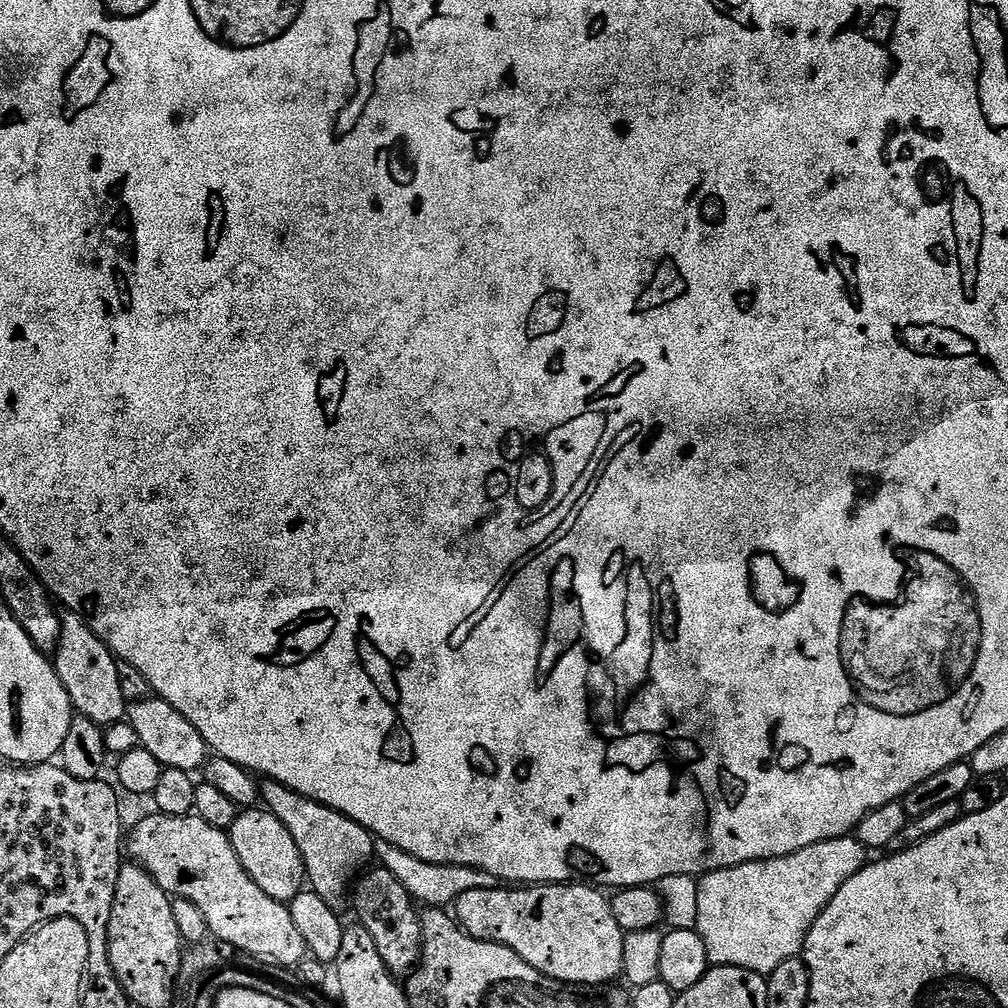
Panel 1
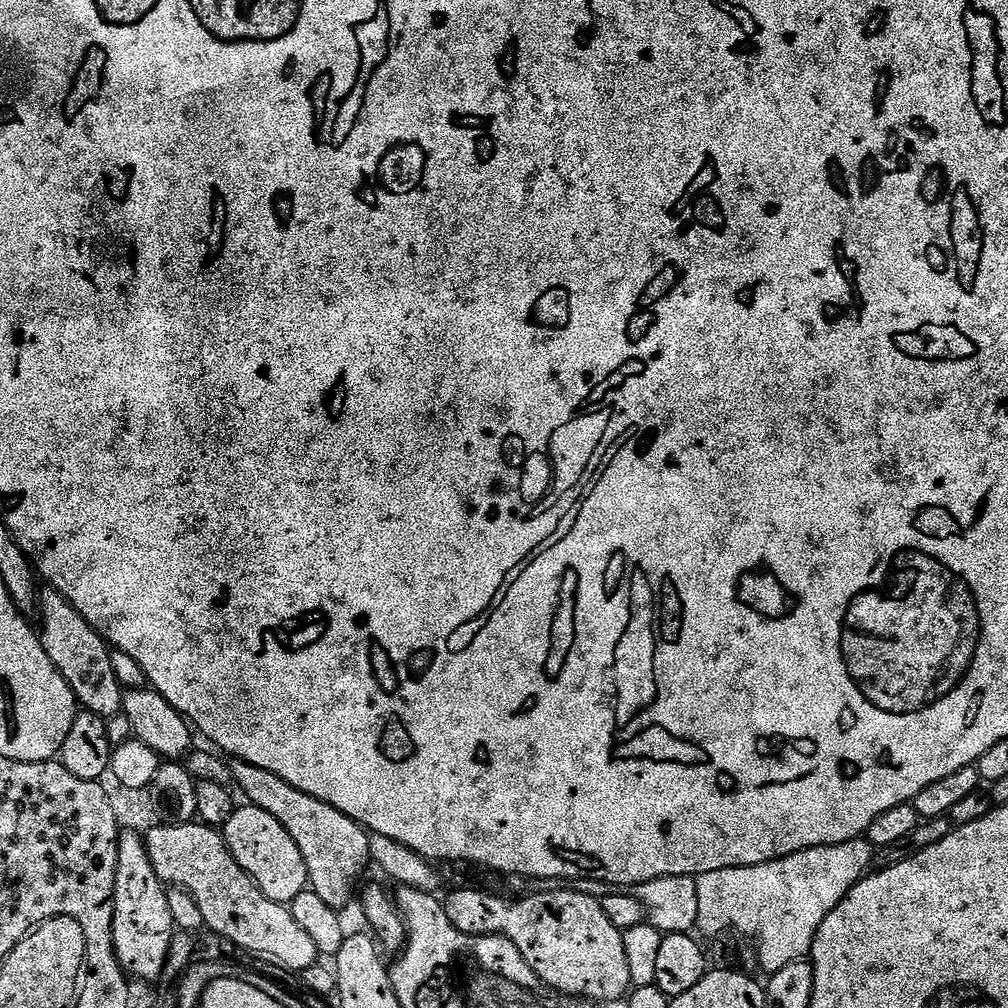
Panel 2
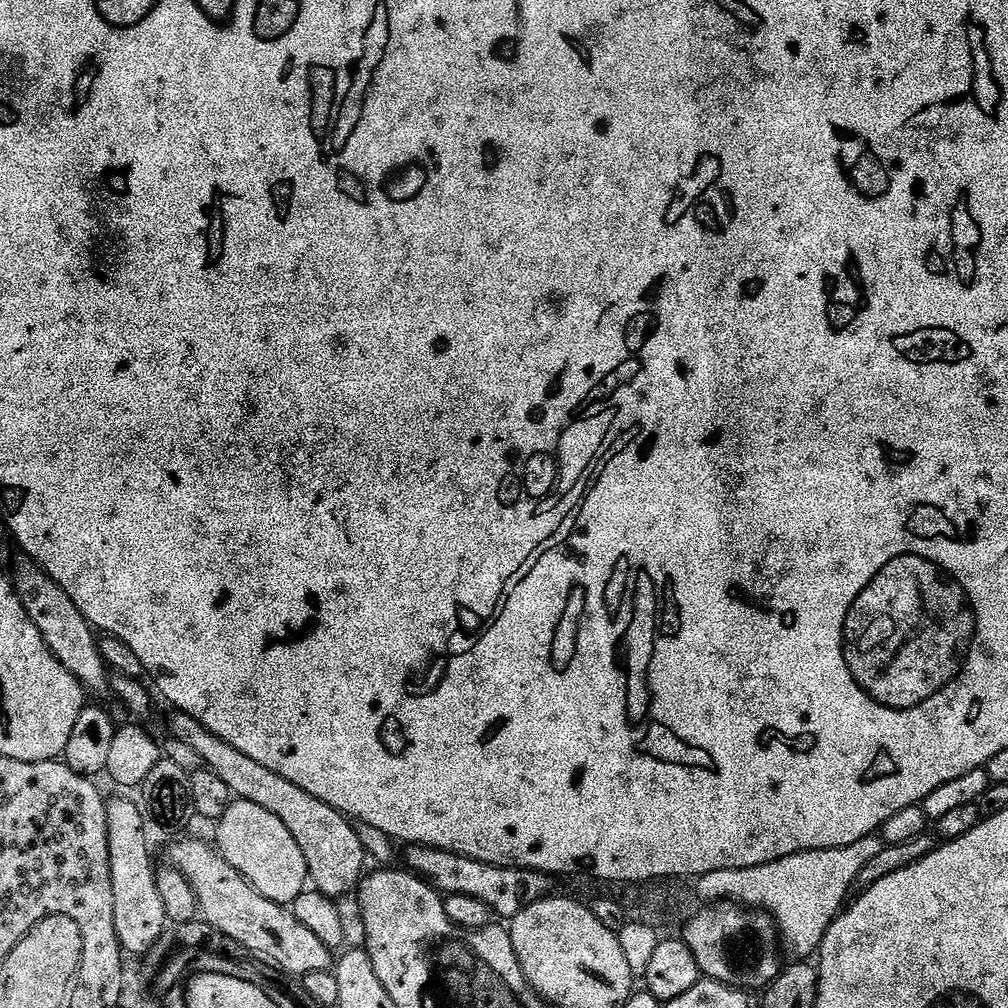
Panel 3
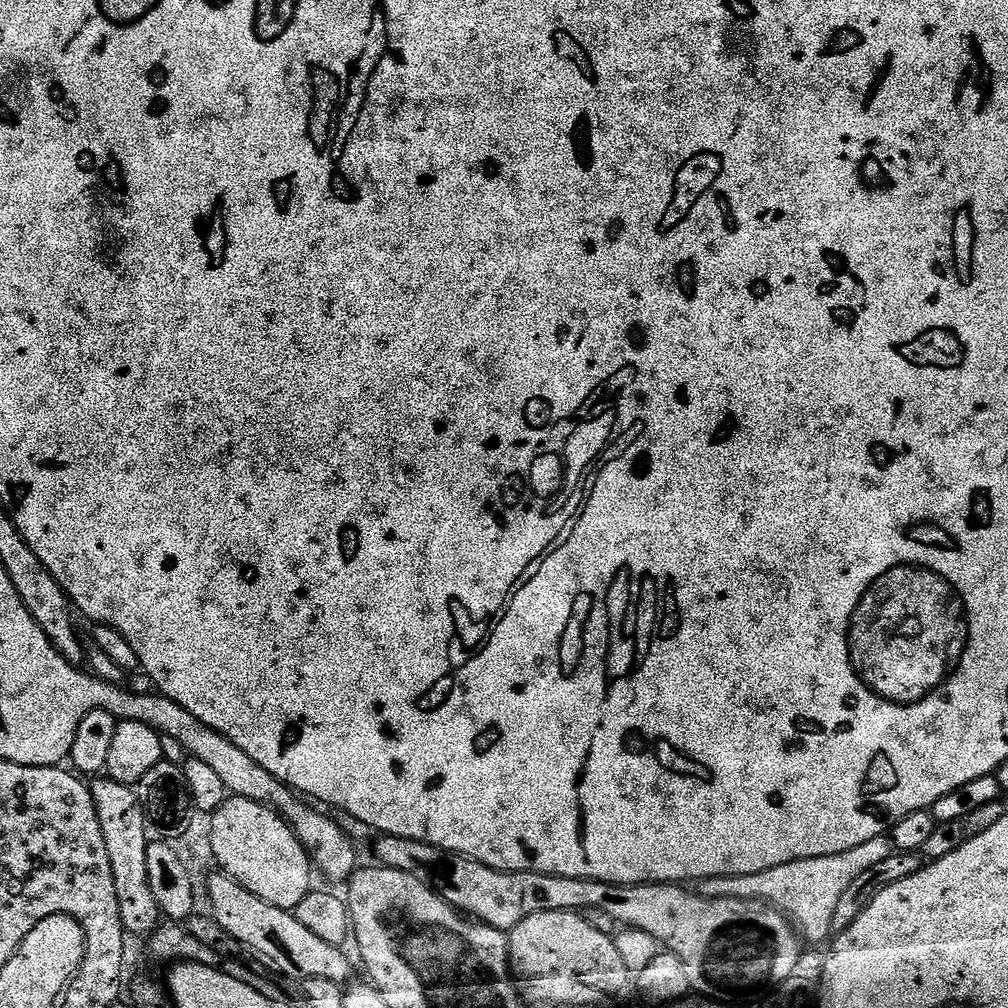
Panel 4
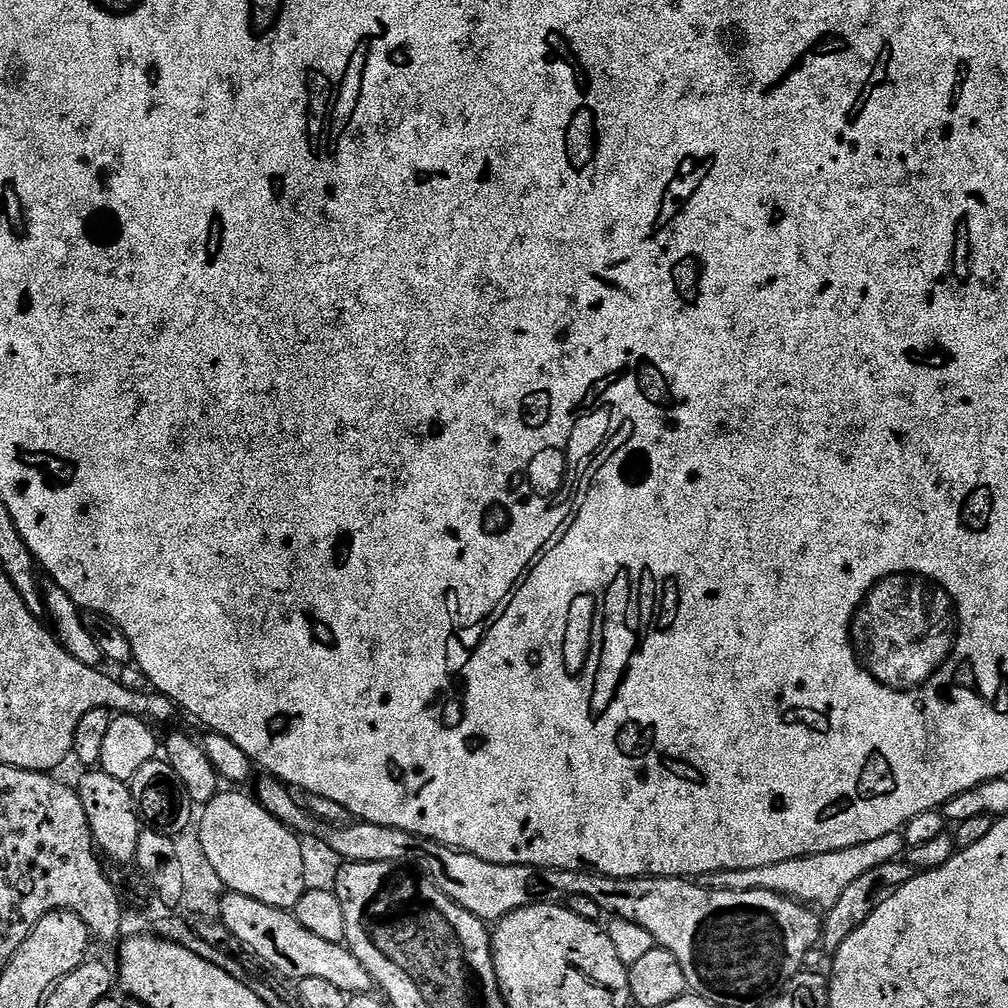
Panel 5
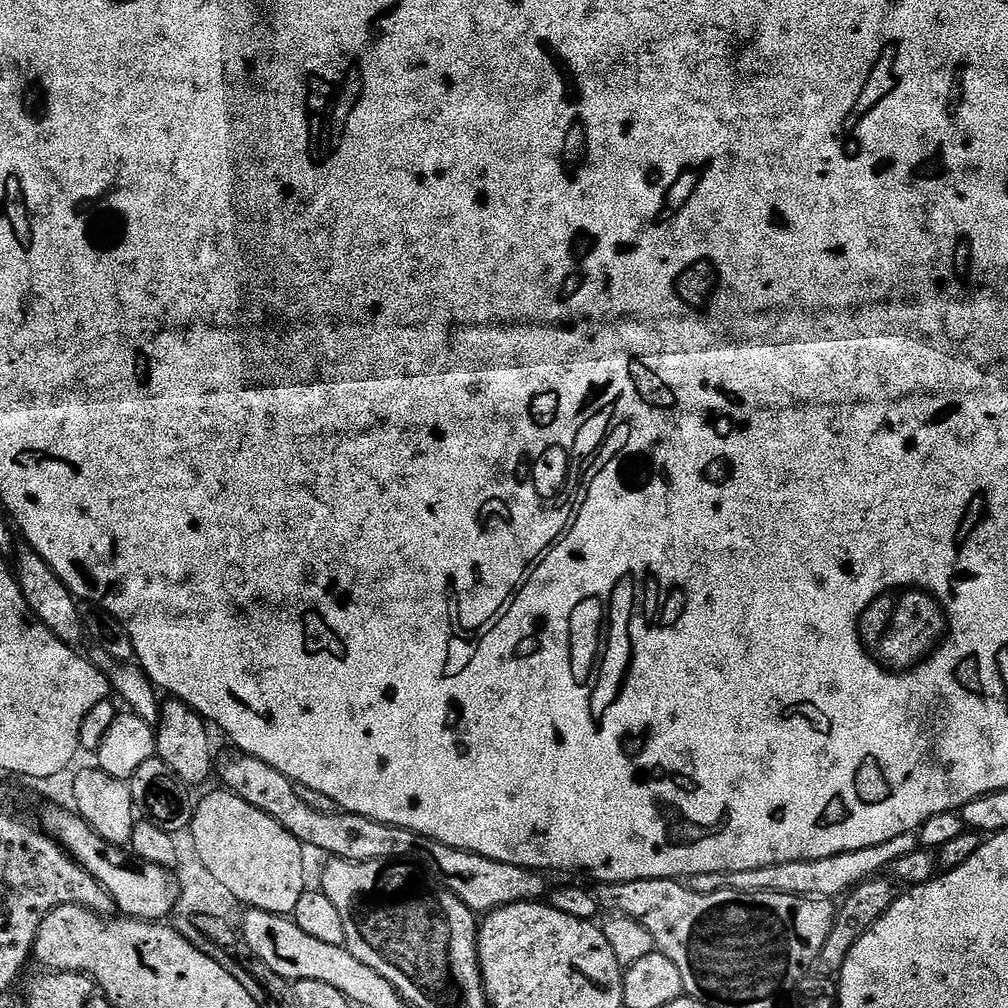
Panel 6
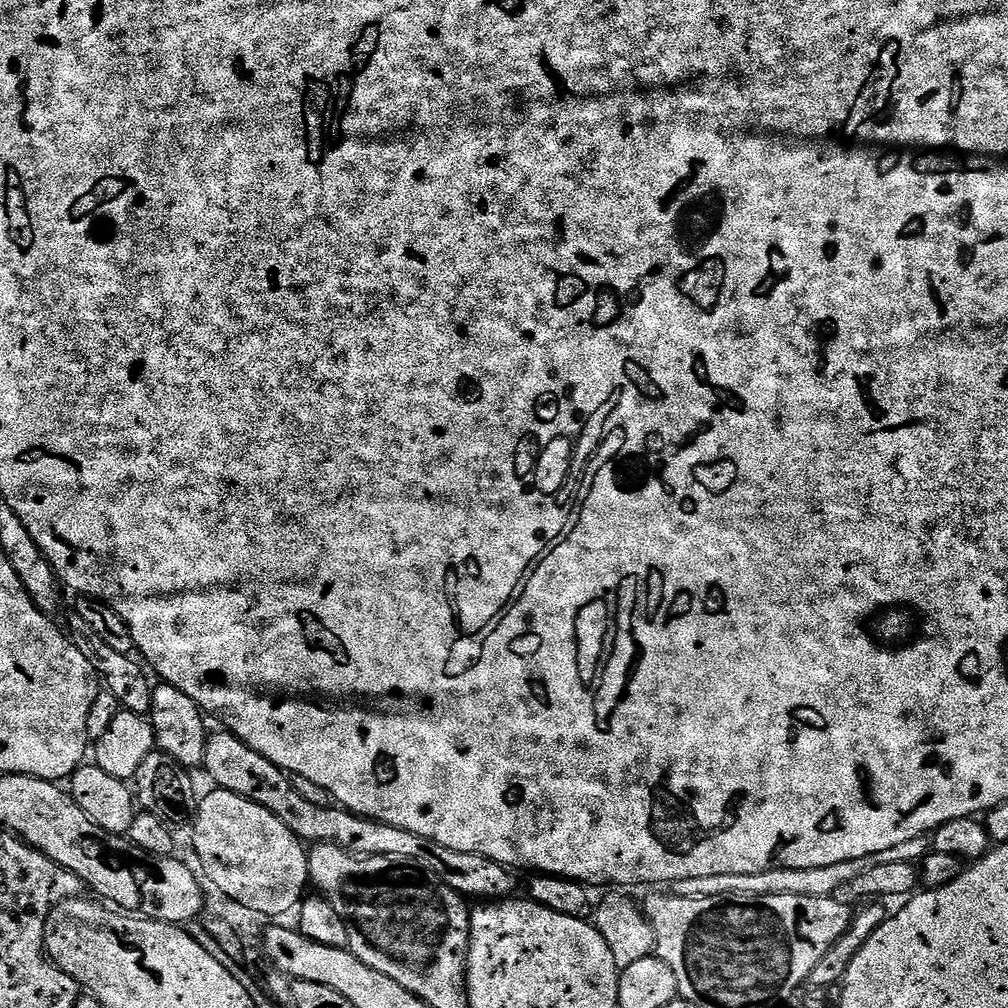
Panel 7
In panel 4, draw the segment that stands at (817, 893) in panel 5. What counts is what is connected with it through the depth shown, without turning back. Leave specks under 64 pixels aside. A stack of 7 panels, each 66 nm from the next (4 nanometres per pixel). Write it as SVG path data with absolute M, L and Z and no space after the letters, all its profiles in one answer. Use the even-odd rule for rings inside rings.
M887 835L870 838L870 842L862 842L862 846L854 846L854 850L846 850L842 854L830 854L826 858L806 858L798 862L786 862L782 866L774 866L770 870L762 870L749 876L719 876L713 880L705 880L702 884L703 895L743 896L753 900L764 900L780 909L793 925L805 937L820 940L832 932L834 909L846 891L857 878L870 870L878 862L892 856L894 849Z

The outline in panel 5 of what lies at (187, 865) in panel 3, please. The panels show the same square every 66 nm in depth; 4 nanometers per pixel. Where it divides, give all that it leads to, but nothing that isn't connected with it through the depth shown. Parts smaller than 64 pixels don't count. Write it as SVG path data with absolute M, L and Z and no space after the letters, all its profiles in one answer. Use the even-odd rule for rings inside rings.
M228 892L220 902L218 916L238 942L249 948L264 964L269 964L276 972L289 976L292 982L306 978L322 978L347 994L368 994L373 991L372 976L354 958L354 954L344 944L325 942L315 934L310 934L296 920L291 911L271 908L254 898L246 898L237 892Z

